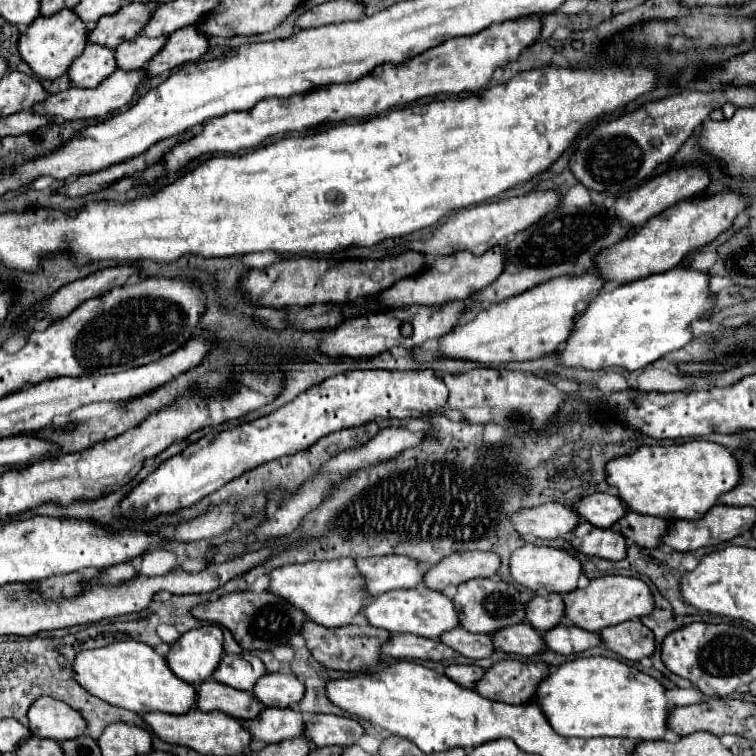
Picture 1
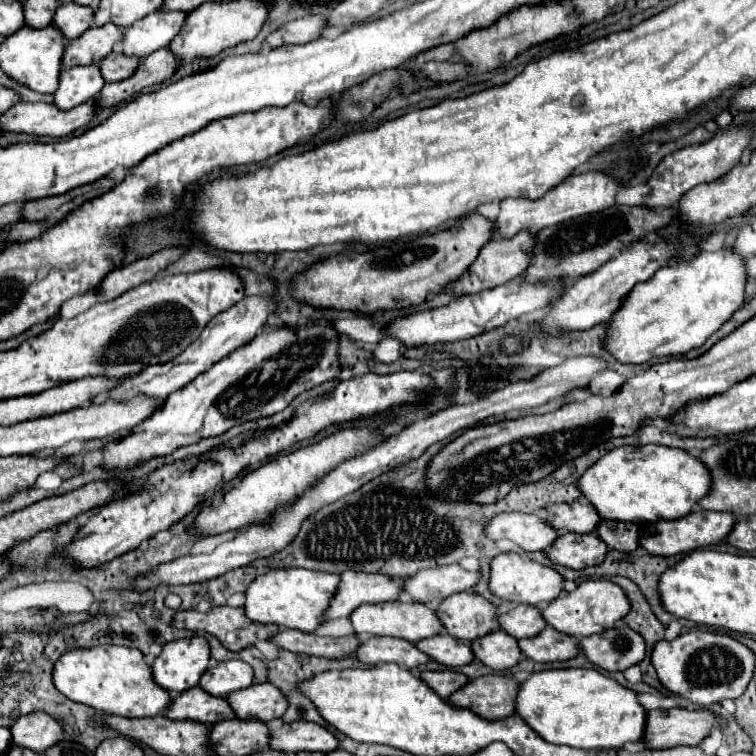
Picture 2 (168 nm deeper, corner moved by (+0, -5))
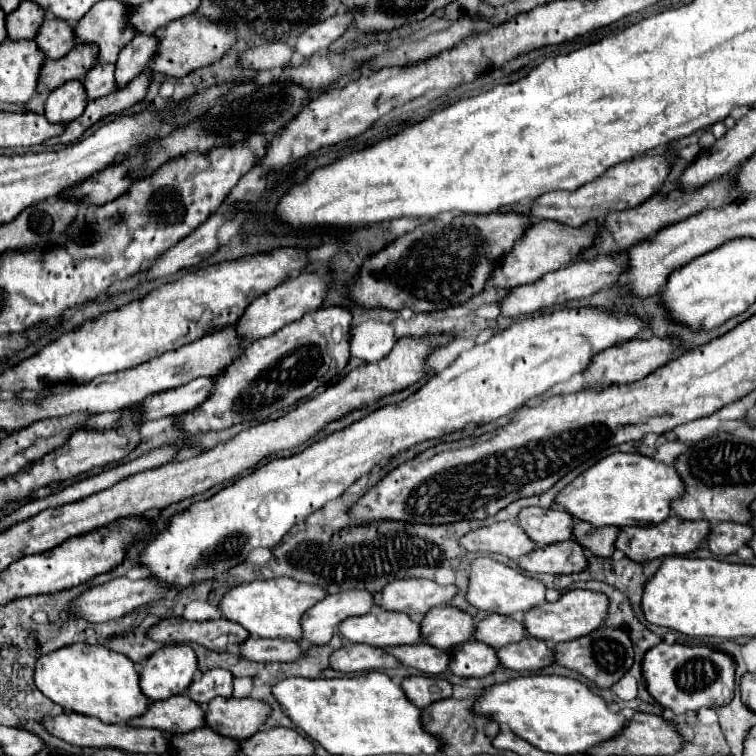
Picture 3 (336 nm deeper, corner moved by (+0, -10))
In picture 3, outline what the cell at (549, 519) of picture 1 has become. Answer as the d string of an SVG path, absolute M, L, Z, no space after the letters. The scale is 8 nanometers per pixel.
M513 521L493 523L489 527L475 529L459 539L459 545L465 551L481 551L481 553L501 553L509 559L519 559L533 551L537 545L519 531L519 525Z

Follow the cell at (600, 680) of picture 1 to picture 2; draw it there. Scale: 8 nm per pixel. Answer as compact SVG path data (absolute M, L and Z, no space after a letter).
M595 668L543 670L531 674L519 688L517 712L547 742L573 748L621 748L645 736L647 712L637 700L637 692L621 686L615 678L603 676Z

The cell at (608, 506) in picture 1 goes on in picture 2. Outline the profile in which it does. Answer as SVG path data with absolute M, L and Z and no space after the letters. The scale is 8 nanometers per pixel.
M589 502L547 506L543 510L543 516L559 532L577 532L577 534L595 532L601 522L599 512Z

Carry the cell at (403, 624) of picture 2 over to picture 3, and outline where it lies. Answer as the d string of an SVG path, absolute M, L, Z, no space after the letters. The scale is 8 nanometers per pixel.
M373 611L359 617L349 617L339 625L339 637L351 643L373 647L413 645L419 641L419 623L403 613Z

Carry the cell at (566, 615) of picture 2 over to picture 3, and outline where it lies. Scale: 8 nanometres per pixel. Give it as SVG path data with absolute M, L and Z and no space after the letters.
M573 589L573 591L565 591L561 599L555 603L543 603L529 609L523 617L523 627L529 637L535 637L547 643L561 643L561 641L571 641L595 631L595 627L601 627L603 615L607 615L605 595L599 595L595 591Z

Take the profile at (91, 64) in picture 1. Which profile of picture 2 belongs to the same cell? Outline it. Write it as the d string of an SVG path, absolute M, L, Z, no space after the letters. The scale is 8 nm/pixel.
M97 64L87 66L71 66L63 68L59 78L59 88L55 92L55 104L61 110L75 108L95 96L99 96L105 80Z

